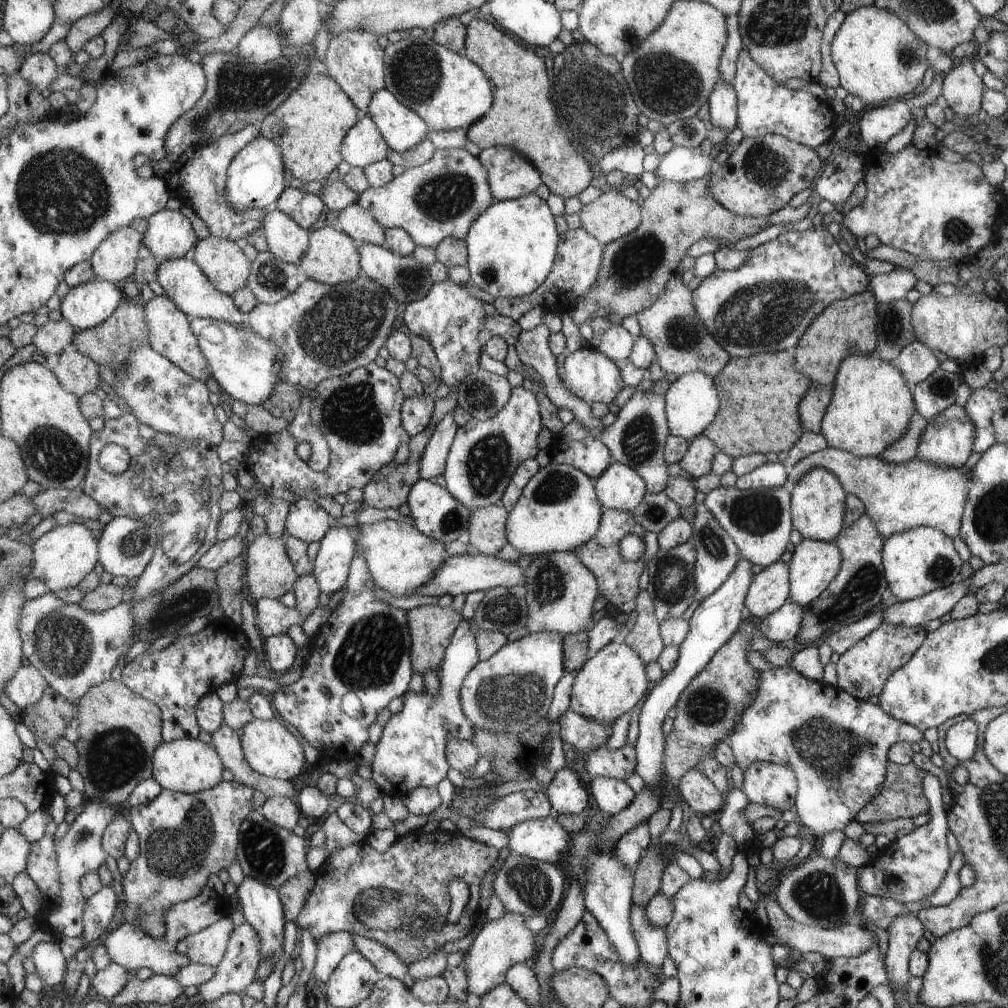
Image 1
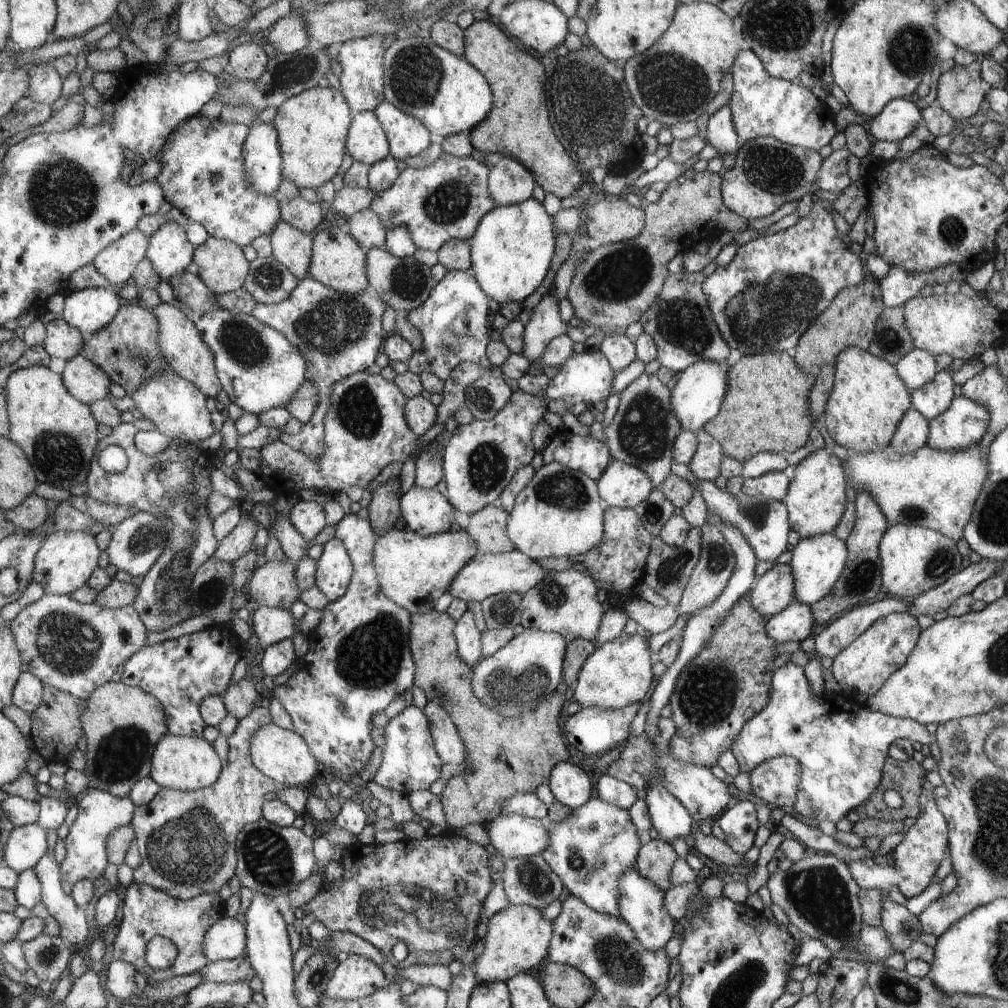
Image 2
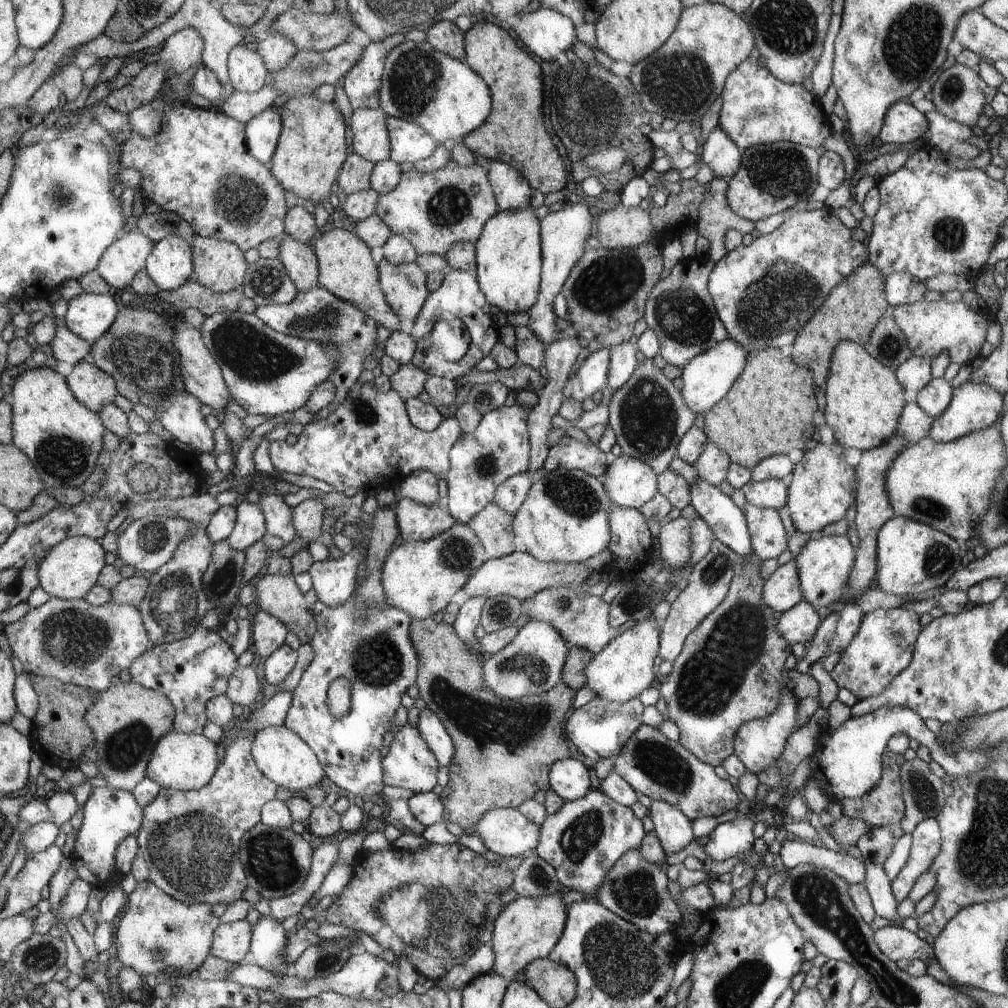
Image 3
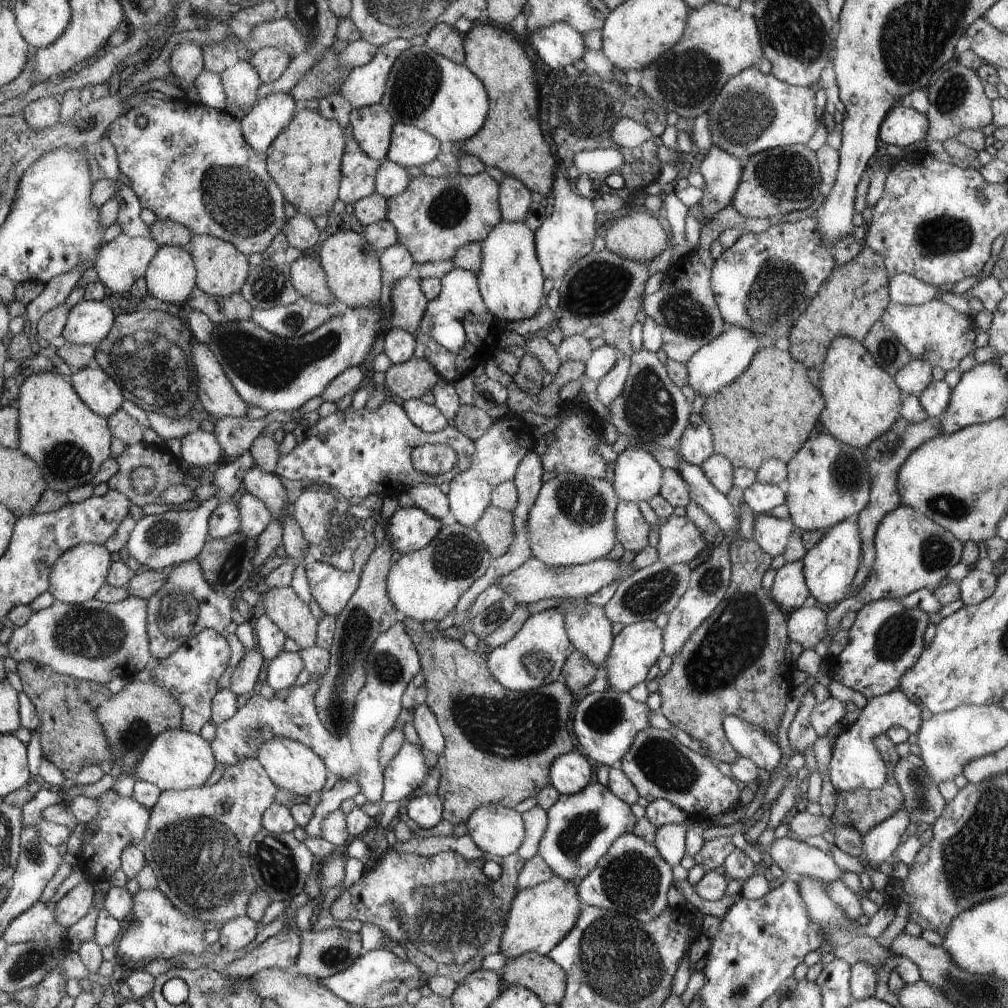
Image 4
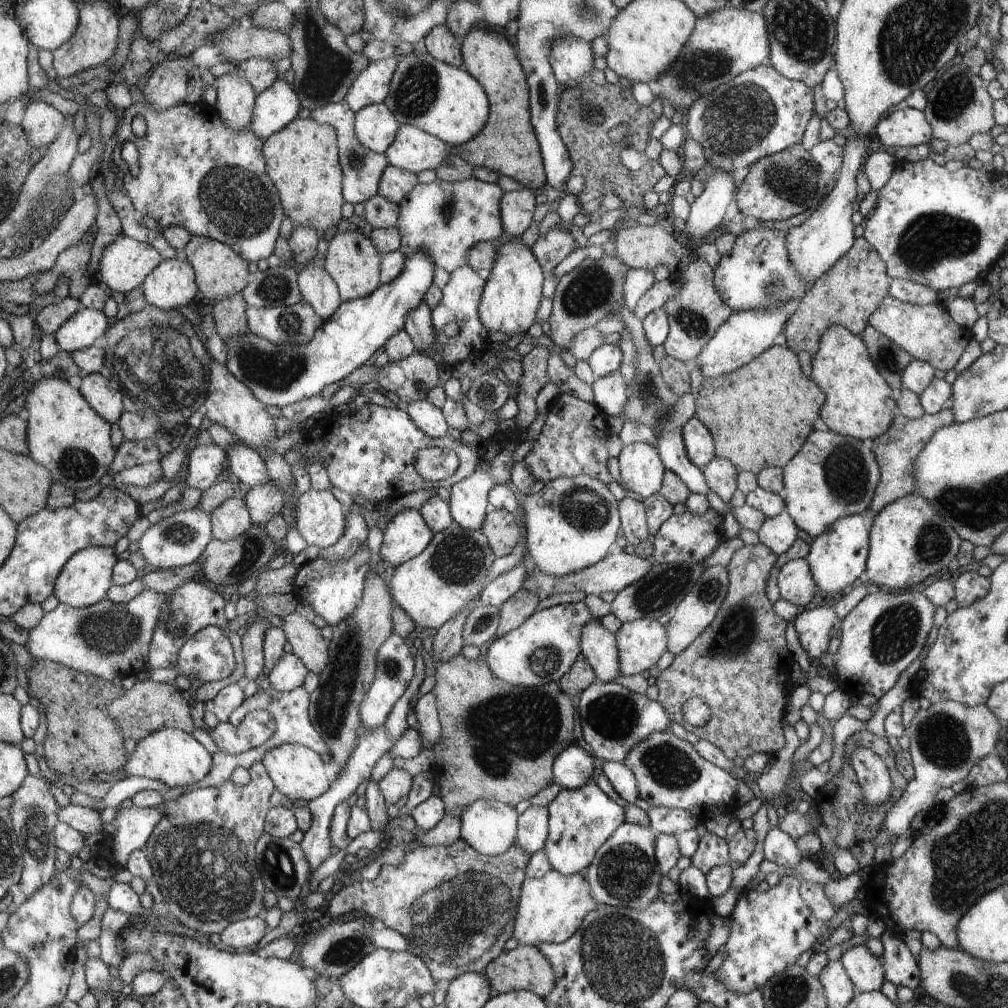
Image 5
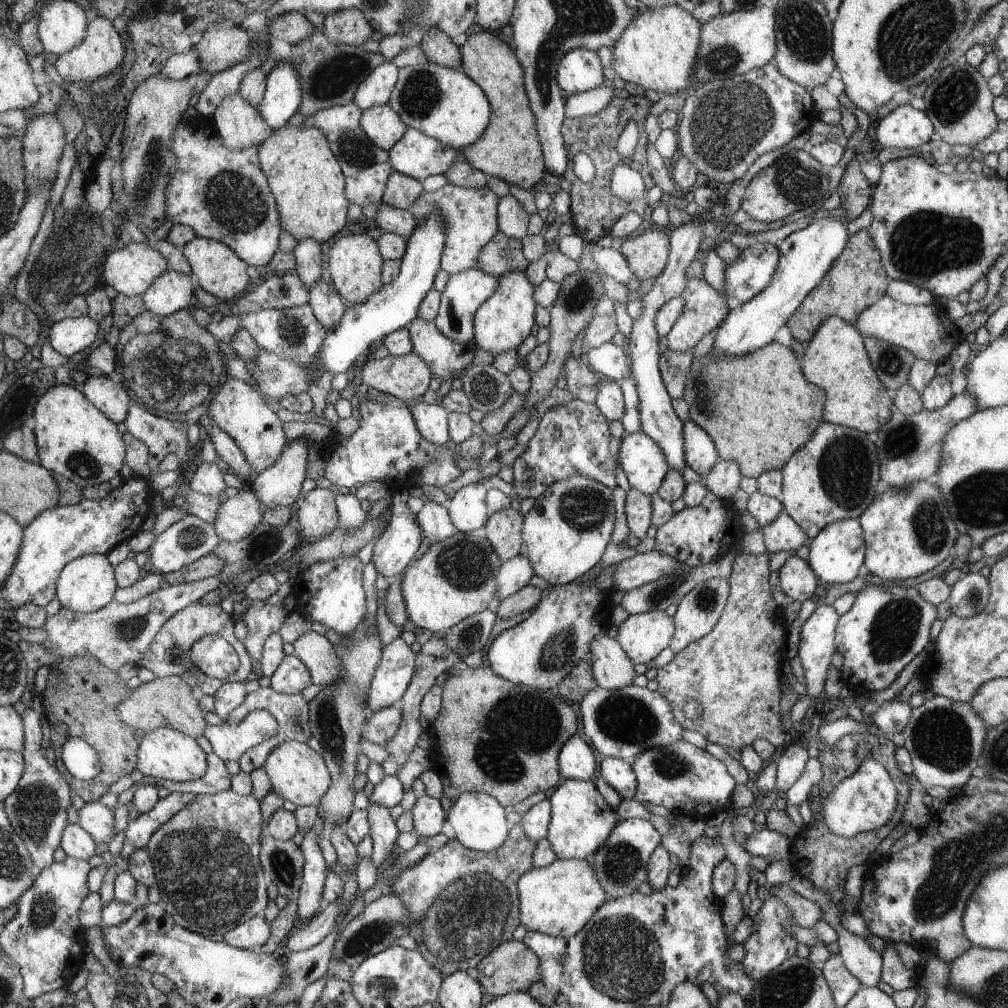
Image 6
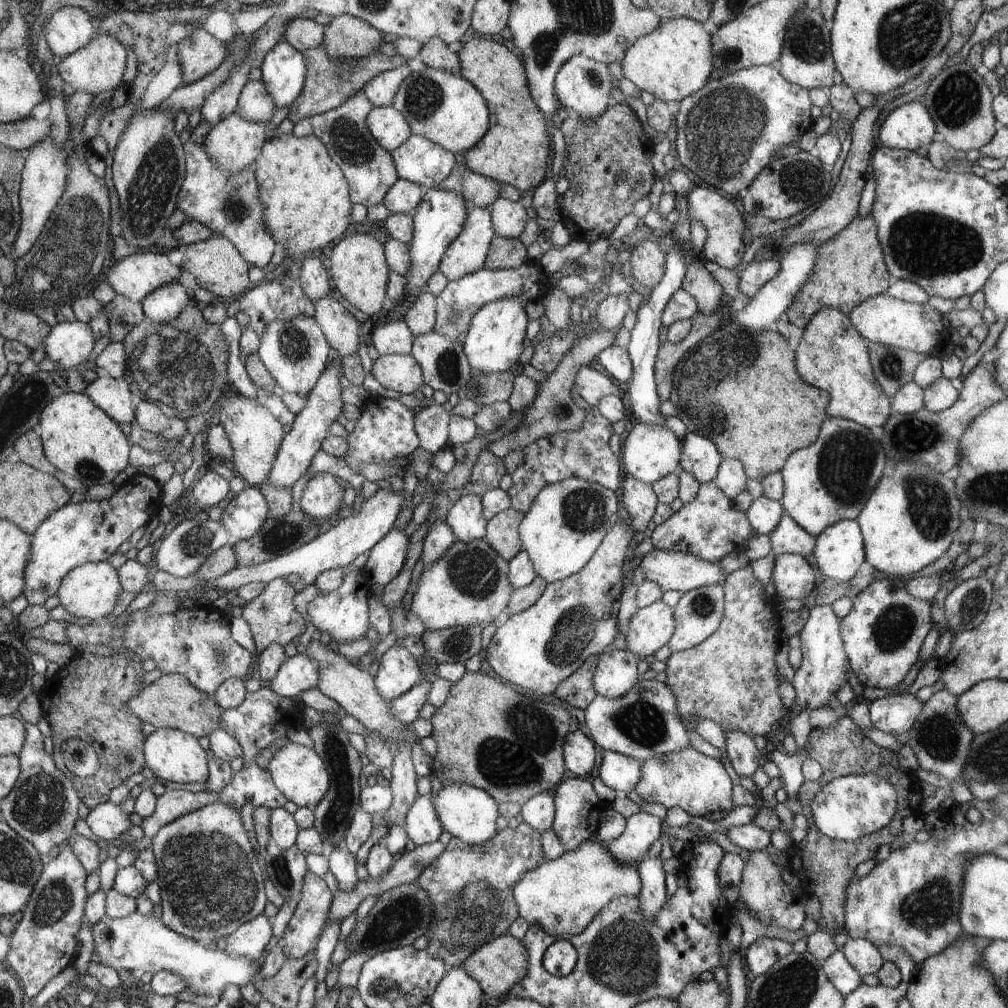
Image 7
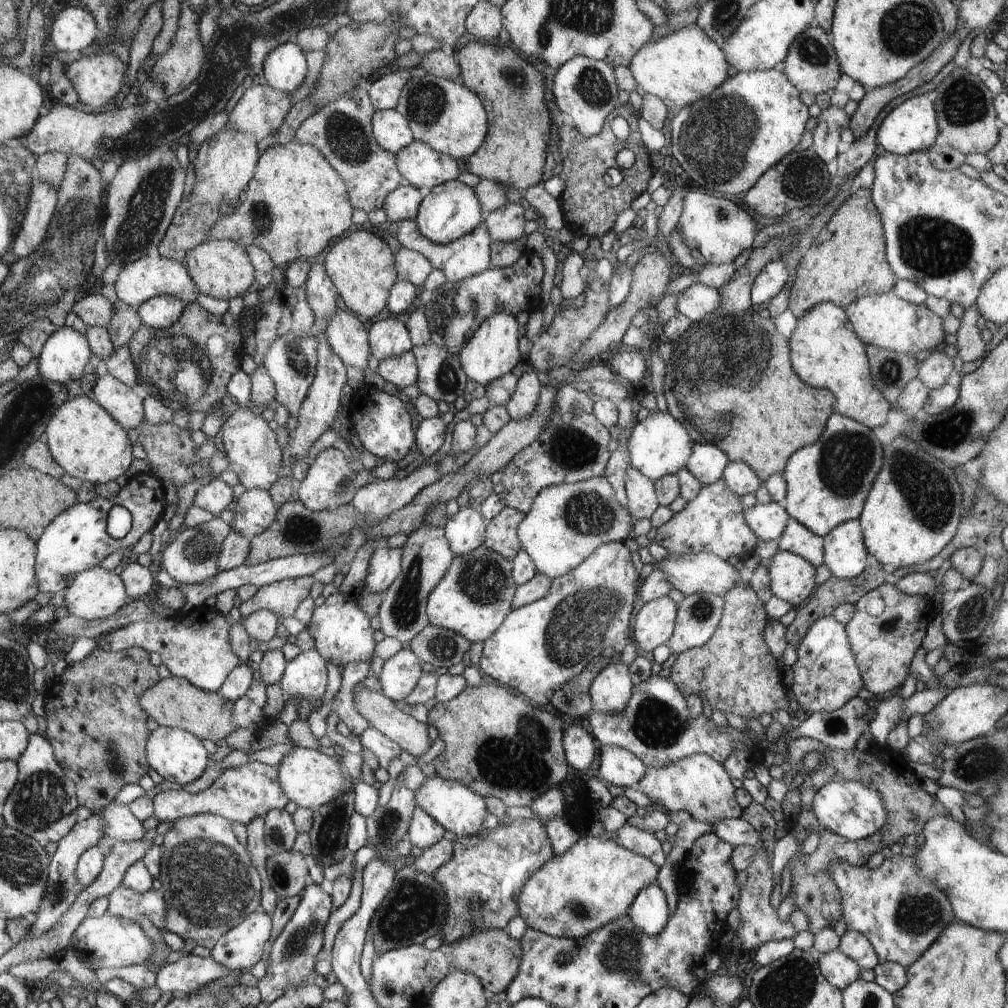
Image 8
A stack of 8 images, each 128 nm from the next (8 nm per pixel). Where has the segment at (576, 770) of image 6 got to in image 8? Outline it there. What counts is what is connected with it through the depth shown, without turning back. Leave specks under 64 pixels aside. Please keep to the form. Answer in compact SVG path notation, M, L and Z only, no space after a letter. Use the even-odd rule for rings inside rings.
M566 726L565 730L565 751L566 760L570 766L576 770L584 770L592 764L596 756L596 746L594 739L582 726Z

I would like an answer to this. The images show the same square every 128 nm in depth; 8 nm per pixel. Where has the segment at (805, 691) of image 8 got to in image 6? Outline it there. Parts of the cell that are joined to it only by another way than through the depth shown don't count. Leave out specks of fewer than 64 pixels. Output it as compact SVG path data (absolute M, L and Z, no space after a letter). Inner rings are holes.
M818 601L817 607L811 616L802 623L802 630L800 630L800 642L798 649L798 656L802 663L804 670L804 684L806 685L806 694L800 696L793 707L790 709L790 720L792 723L800 723L806 725L804 714L806 710L810 708L812 700L818 698L824 690L824 676L828 672L828 666L830 666L830 660L832 660L832 654L836 652L837 646L834 646L834 632L837 632L836 624L840 624L838 620L840 614L833 605L828 605Z

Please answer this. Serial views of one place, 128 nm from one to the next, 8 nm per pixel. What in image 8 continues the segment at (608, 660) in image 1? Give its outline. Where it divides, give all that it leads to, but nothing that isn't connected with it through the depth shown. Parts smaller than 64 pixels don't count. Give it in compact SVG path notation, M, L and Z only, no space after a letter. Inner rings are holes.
M666 595L640 605L634 616L634 642L644 652L667 643L677 626L678 604Z

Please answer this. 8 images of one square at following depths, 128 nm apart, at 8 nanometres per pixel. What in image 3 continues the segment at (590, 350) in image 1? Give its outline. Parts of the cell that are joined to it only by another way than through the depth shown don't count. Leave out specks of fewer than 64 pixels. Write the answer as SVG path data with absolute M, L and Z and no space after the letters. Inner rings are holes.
M603 347L598 352L590 353L576 374L568 378L563 389L563 398L582 402L594 396L598 390L602 391L608 384L611 367L610 348Z

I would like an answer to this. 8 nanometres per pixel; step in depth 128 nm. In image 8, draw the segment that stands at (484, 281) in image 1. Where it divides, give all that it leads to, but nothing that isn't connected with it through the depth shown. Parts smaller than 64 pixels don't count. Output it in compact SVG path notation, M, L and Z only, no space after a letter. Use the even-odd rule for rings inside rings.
M497 312L485 319L482 326L473 334L473 338L465 343L465 347L458 354L460 366L468 380L474 380L482 386L488 386L493 380L508 375L510 370L520 362L520 324L510 313Z

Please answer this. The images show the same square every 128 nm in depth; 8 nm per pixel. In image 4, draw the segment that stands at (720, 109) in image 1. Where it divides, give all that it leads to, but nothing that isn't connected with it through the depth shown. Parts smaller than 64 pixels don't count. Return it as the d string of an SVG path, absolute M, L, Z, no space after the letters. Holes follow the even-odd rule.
M712 145L700 164L699 172L704 177L706 186L698 204L702 206L708 220L731 204L740 184L742 171L743 165L738 158L734 158L725 149Z

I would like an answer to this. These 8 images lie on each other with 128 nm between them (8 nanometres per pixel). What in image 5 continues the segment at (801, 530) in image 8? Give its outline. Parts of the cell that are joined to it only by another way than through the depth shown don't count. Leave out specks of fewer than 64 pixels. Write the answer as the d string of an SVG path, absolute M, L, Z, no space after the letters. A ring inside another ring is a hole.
M782 512L778 516L766 518L757 535L760 543L773 549L774 553L783 555L799 538L798 529L793 517L787 512Z

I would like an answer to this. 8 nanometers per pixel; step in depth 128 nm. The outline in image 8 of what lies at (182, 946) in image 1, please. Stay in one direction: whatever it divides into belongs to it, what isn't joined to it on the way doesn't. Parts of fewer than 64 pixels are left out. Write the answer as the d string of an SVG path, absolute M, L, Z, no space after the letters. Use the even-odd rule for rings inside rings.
M263 910L248 915L242 923L230 928L212 948L211 957L230 972L252 968L264 954L264 944L270 940L272 917Z

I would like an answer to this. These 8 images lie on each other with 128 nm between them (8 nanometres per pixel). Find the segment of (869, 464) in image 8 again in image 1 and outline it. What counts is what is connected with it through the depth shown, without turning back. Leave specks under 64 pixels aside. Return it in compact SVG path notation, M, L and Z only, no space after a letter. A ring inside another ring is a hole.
M814 468L802 476L791 486L793 492L793 523L794 528L804 539L834 541L844 530L844 498L845 487L836 473L828 468Z

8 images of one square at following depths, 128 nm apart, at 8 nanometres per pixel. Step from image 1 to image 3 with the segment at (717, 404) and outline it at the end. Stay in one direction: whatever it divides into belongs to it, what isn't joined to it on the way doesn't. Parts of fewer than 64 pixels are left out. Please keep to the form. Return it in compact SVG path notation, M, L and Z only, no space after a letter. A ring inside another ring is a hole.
M727 339L711 350L704 352L697 358L692 359L682 370L683 380L682 396L688 402L688 408L692 408L695 416L706 414L728 394L730 388L741 376L746 368L748 352L744 346L736 341Z

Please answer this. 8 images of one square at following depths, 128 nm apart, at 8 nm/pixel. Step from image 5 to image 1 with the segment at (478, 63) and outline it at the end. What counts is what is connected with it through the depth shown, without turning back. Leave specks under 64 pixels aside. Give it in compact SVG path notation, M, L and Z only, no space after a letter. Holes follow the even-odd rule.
M478 18L467 25L463 47L470 62L486 74L493 90L492 106L467 130L468 140L481 149L501 146L522 153L537 167L543 184L552 195L567 199L586 190L596 172L592 172L591 162L584 158L584 154L578 154L579 150L572 146L572 140L568 140L568 134L558 124L543 58L518 44L512 35L508 36L494 24Z

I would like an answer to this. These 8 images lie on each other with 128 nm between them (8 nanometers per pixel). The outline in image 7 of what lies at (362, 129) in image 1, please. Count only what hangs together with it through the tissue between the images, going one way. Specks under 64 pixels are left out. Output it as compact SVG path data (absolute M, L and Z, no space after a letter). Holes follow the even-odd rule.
M393 106L374 107L374 110L370 111L368 124L370 132L382 148L391 154L413 134L406 118Z

